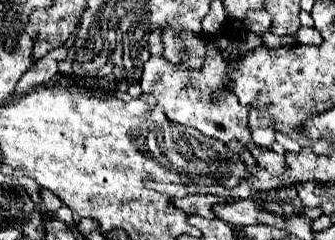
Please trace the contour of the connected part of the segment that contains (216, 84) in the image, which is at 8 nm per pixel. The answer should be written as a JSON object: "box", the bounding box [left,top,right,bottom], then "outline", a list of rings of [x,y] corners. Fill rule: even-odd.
{"box":[141,33,285,175],"outline":[[[197,33],[197,35],[201,37],[201,41],[207,49],[201,69],[191,69],[187,65],[167,61],[163,55],[153,55],[145,63],[145,69],[143,69],[143,77],[141,77],[143,93],[155,95],[157,103],[165,109],[167,119],[171,119],[175,123],[181,123],[181,125],[195,127],[203,135],[209,135],[209,137],[223,143],[241,141],[241,143],[249,145],[252,156],[255,157],[261,167],[272,175],[281,175],[285,170],[284,155],[272,151],[263,153],[263,149],[251,141],[251,131],[247,127],[247,117],[249,117],[253,107],[251,105],[241,105],[239,99],[235,97],[235,93],[231,91],[233,79],[229,77],[229,69],[237,67],[239,61],[243,59],[243,55],[233,55],[233,53],[221,49],[213,39],[209,39],[201,33]],[[213,97],[215,97],[215,101],[211,101]]]}

